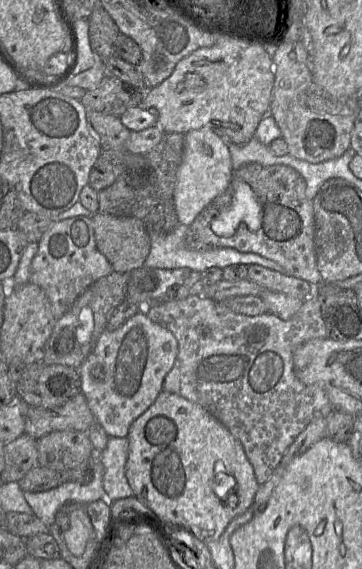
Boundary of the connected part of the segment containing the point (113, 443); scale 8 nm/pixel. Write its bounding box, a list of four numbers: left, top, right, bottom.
[99,437,134,502]

